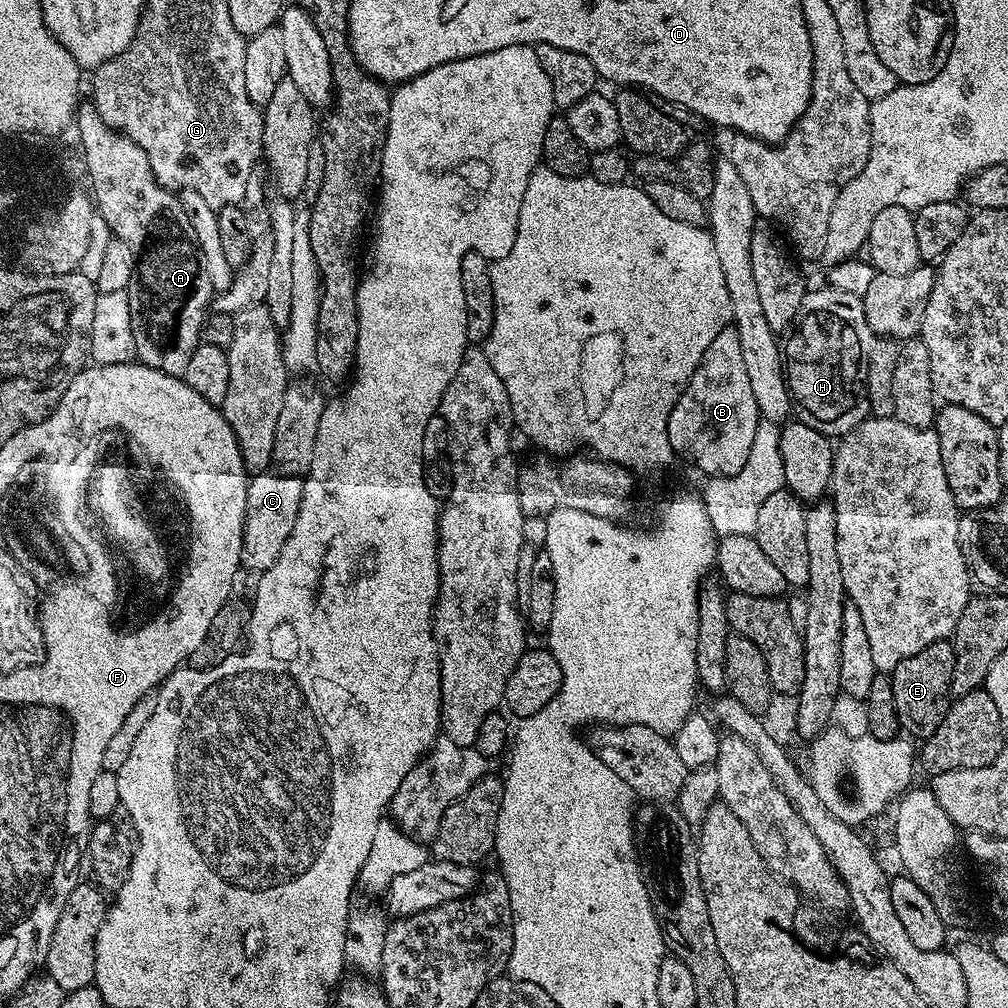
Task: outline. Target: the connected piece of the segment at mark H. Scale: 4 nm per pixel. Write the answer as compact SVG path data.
M831 286L812 288L805 293L797 316L787 333L788 341L783 341L782 355L789 393L795 407L801 408L798 420L806 427L813 427L826 437L839 438L857 427L869 415L868 387L864 379L873 335L866 322L864 301L861 297Z

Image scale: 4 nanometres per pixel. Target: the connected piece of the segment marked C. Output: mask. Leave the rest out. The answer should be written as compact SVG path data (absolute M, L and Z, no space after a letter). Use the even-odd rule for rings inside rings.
M276 470L257 472L249 479L246 492L246 522L242 538L241 565L249 568L253 574L270 570L278 556L282 554L282 546L286 546L286 538L290 538L290 530L294 530L294 518L298 518L298 510L302 506L303 479L299 476L286 476Z

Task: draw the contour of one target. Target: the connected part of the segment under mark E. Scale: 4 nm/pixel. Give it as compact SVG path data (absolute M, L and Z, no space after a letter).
M951 639L939 640L926 646L926 650L918 650L918 654L910 654L910 658L898 662L896 669L890 673L898 722L909 737L923 742L934 734L934 730L938 730L938 726L942 726L942 718L946 718L948 713L955 661L956 652Z

